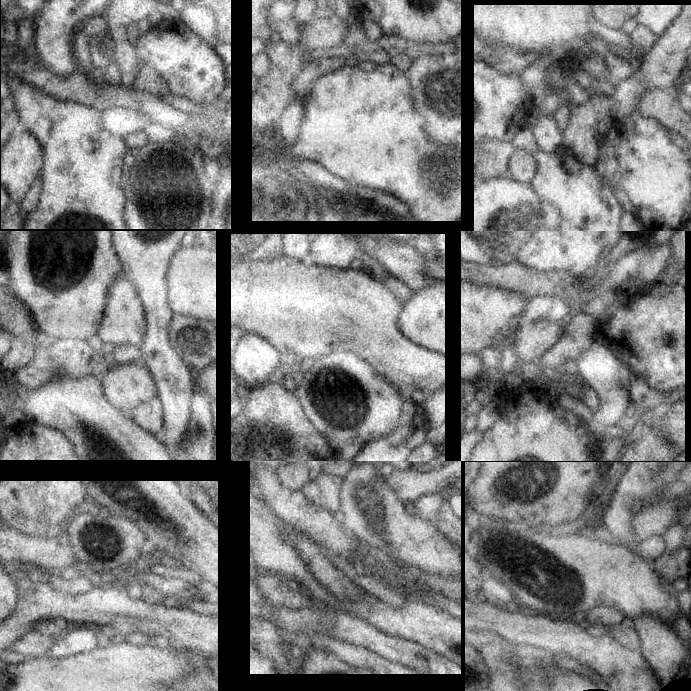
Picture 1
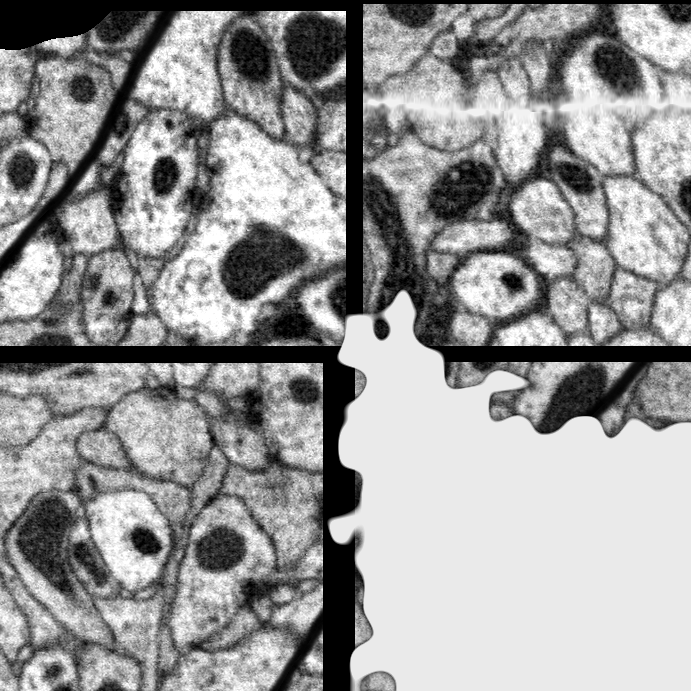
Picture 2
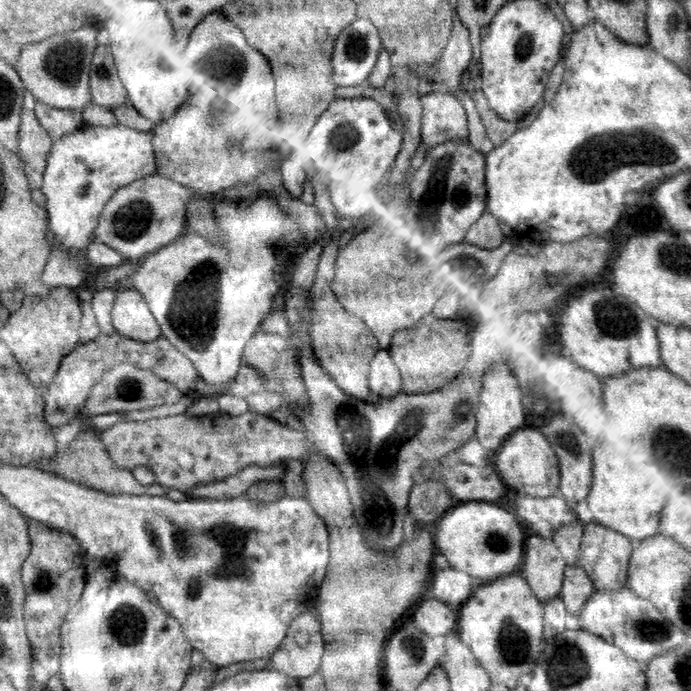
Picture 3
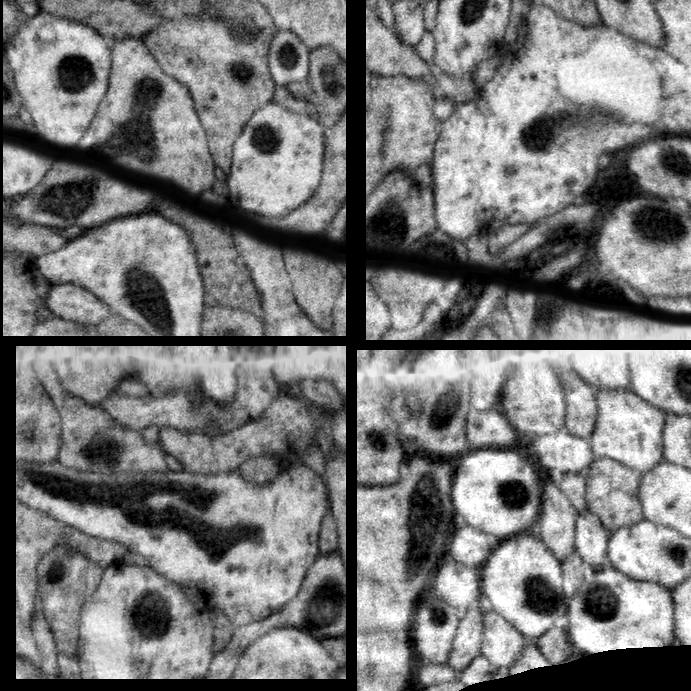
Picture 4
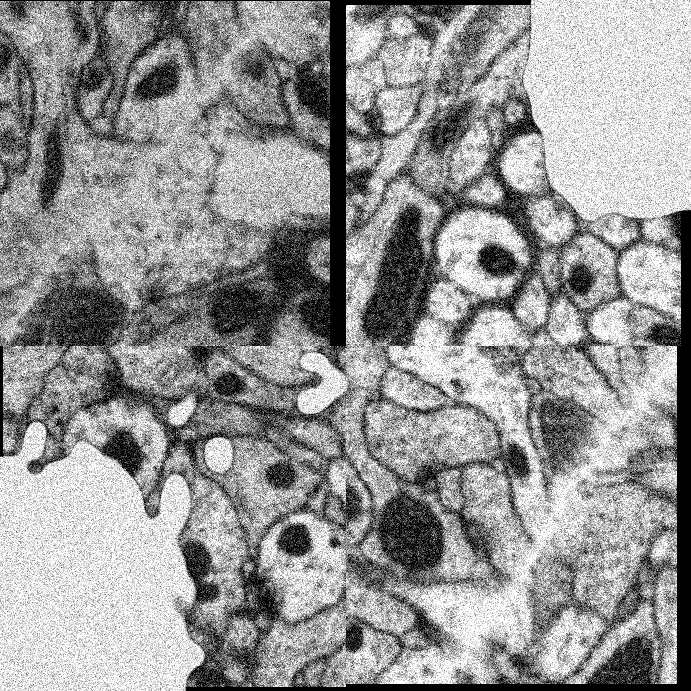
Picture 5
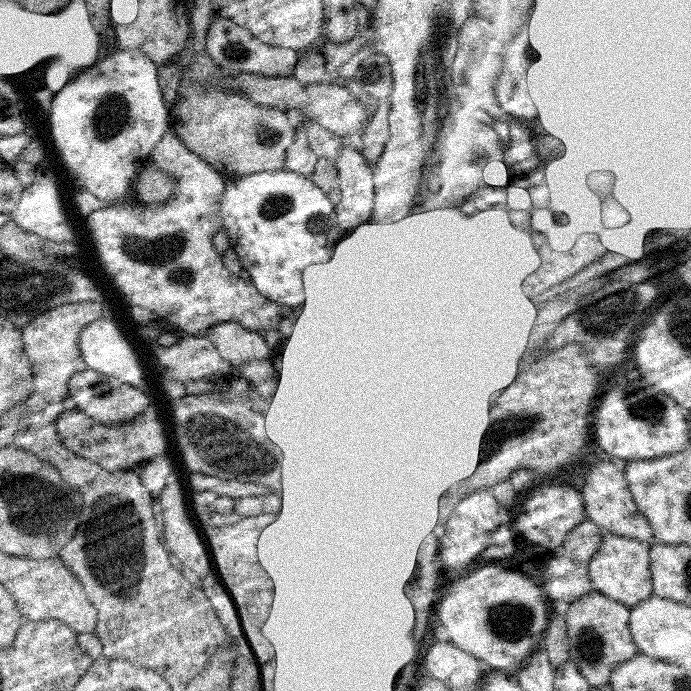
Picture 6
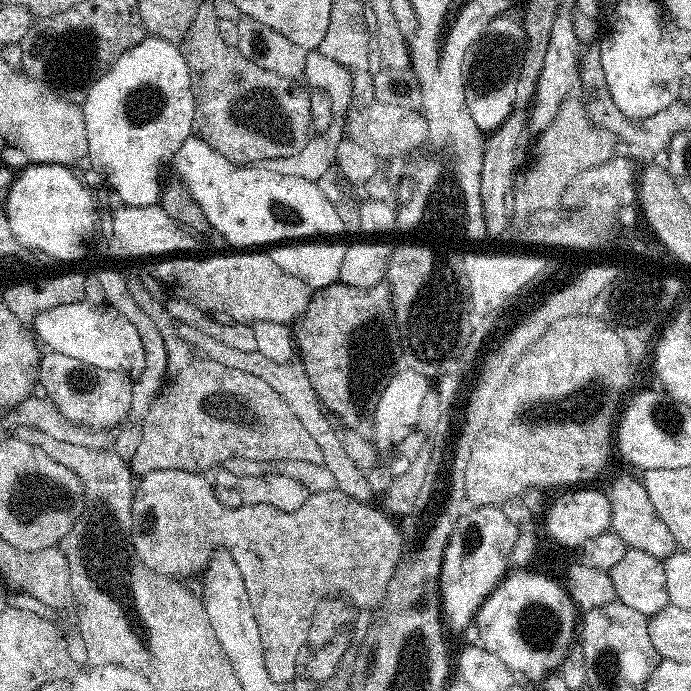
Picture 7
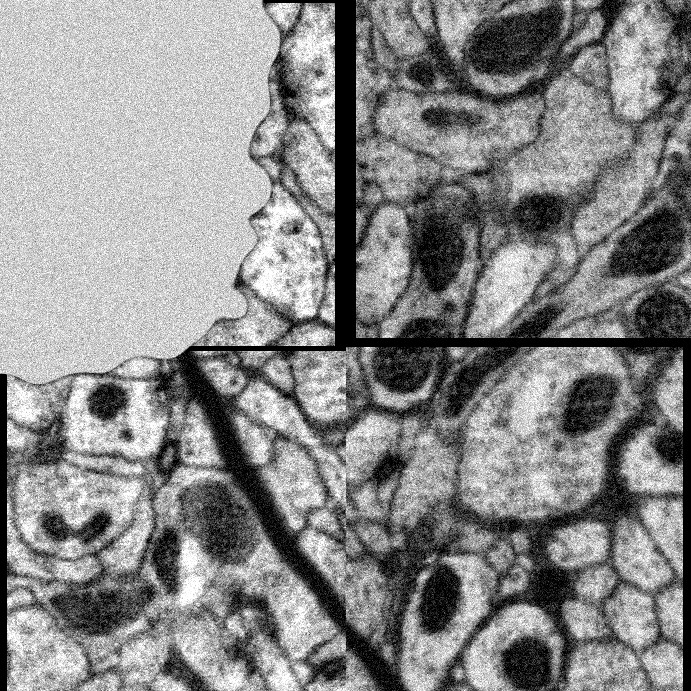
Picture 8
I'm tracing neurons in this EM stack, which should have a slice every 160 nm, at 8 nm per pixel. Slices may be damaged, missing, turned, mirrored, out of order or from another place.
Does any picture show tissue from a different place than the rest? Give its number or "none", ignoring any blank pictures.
1

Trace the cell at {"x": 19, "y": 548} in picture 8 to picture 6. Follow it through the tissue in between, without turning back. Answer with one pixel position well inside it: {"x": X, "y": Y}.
{"x": 46, "y": 590}

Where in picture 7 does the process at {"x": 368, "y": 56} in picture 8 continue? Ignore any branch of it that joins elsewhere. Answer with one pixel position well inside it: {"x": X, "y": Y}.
{"x": 347, "y": 42}

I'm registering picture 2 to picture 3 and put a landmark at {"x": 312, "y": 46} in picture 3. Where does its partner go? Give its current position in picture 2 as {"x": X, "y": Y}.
{"x": 315, "y": 536}

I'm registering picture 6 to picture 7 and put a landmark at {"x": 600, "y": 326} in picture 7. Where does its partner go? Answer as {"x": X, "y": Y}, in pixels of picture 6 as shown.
{"x": 595, "y": 339}

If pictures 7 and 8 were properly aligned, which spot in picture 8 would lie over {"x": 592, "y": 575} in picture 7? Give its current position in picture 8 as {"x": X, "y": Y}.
{"x": 568, "y": 597}

